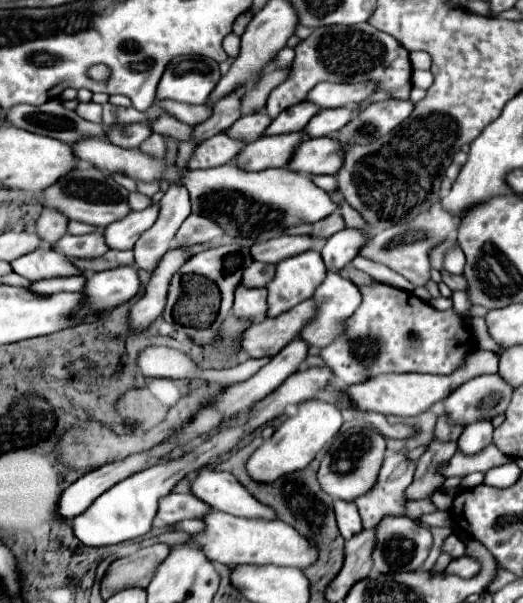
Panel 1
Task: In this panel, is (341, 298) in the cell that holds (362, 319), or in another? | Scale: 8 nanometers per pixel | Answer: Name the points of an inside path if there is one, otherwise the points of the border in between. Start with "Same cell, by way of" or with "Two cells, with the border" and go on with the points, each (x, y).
Two cells, with the border (320, 349), (333, 342), (336, 335), (340, 332), (341, 322), (352, 316), (361, 305), (362, 296), (359, 287)

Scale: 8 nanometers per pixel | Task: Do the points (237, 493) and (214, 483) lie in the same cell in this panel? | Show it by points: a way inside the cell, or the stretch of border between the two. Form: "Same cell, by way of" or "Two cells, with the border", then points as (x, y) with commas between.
Same cell, by way of (226, 489)

